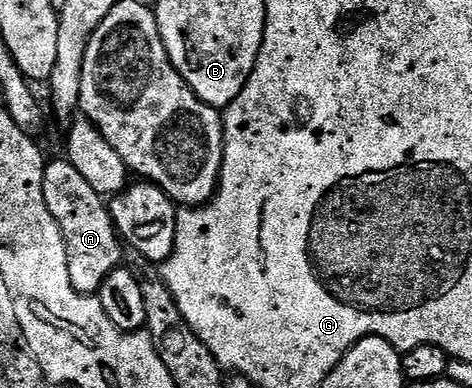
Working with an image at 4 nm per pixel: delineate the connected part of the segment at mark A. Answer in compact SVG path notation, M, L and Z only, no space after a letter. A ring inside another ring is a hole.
M64 157L53 163L52 160L45 162L42 193L46 209L50 209L50 217L54 217L64 238L64 256L72 288L79 295L95 296L102 281L106 281L108 274L122 263L122 240L116 233L116 226L112 224L108 203L98 193L94 193L94 189L90 189L86 177L82 177L82 173L78 173L78 169L74 169L74 165Z

